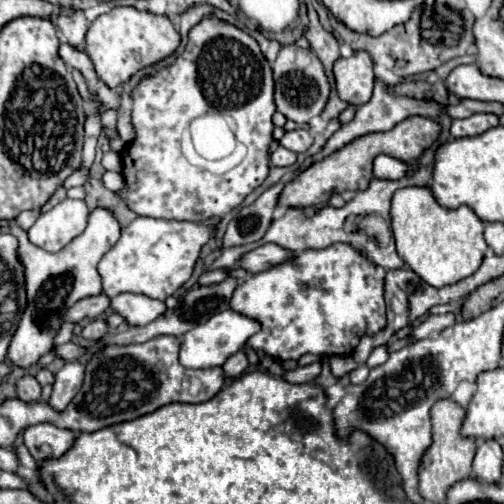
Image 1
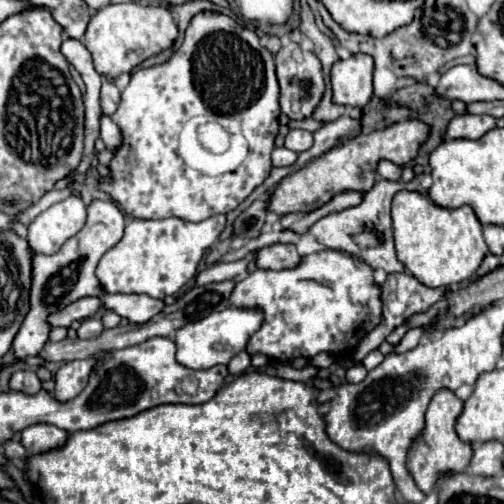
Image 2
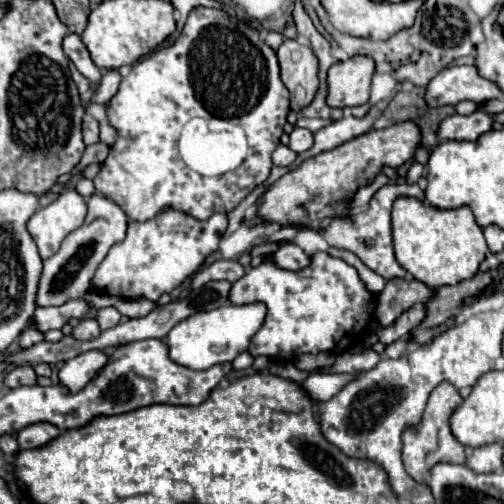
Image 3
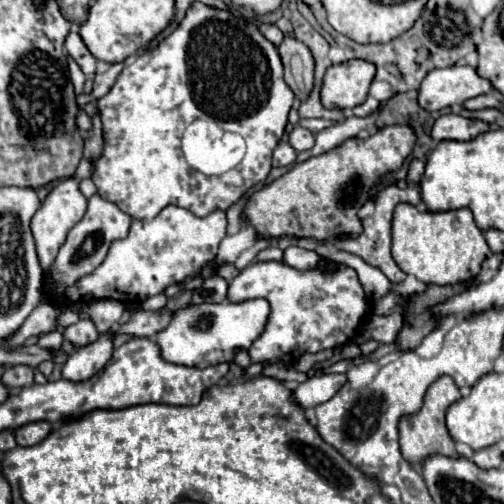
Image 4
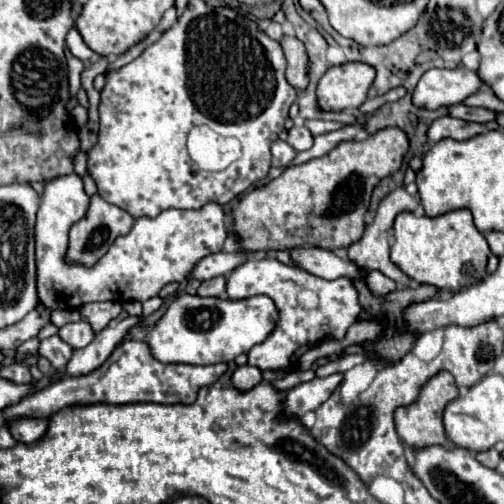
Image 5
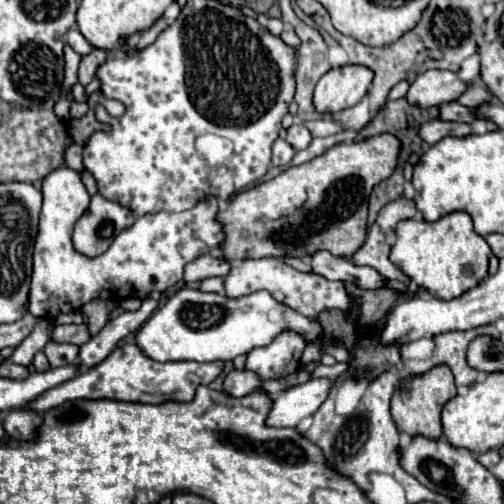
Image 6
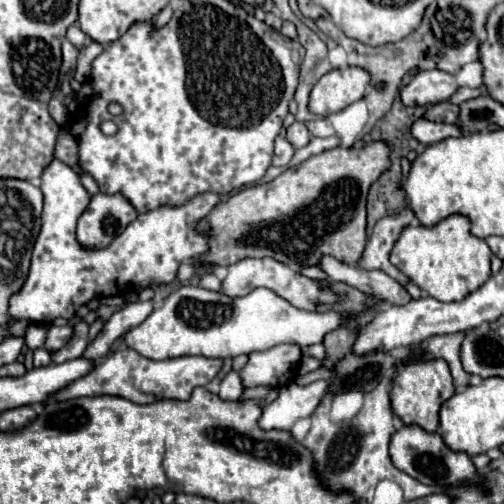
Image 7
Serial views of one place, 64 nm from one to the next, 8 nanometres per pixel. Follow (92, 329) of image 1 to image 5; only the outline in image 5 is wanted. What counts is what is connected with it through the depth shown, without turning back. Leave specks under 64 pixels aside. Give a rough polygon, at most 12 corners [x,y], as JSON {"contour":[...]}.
{"contour":[[86,320],[66,324],[58,336],[72,348],[84,348],[94,340]]}

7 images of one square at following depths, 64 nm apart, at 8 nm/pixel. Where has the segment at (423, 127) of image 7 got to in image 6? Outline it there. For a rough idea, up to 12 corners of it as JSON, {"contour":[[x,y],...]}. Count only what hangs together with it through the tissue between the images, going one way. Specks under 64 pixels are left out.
{"contour":[[432,120],[422,124],[420,138],[436,144],[446,136],[472,134],[470,124]]}

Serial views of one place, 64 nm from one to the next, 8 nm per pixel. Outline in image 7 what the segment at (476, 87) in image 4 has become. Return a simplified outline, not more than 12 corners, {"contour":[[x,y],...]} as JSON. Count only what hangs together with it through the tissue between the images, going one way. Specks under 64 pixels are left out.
{"contour":[[418,72],[400,98],[408,106],[450,100],[460,86],[452,74]]}

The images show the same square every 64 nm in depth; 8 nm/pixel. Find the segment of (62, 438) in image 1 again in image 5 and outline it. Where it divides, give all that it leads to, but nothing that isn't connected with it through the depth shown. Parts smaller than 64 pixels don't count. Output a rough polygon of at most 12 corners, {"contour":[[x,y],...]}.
{"contour":[[46,418],[12,422],[16,442],[32,444],[46,434]]}

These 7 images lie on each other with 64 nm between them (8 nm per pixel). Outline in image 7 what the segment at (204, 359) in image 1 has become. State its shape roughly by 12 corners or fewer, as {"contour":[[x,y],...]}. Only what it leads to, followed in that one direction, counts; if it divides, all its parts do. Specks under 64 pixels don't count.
{"contour":[[268,288],[172,292],[124,342],[152,360],[320,344],[344,318]]}

